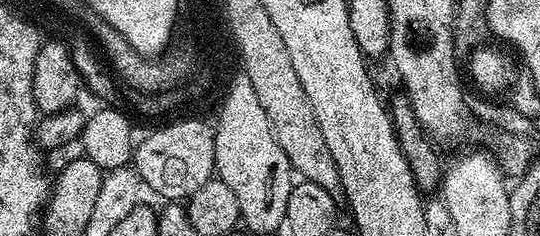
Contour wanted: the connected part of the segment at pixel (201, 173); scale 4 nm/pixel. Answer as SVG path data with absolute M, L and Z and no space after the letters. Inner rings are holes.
M202 117L181 118L160 125L160 130L145 135L140 142L138 139L133 150L133 169L146 189L148 186L153 193L167 198L163 200L186 200L216 173L215 131L203 121Z

